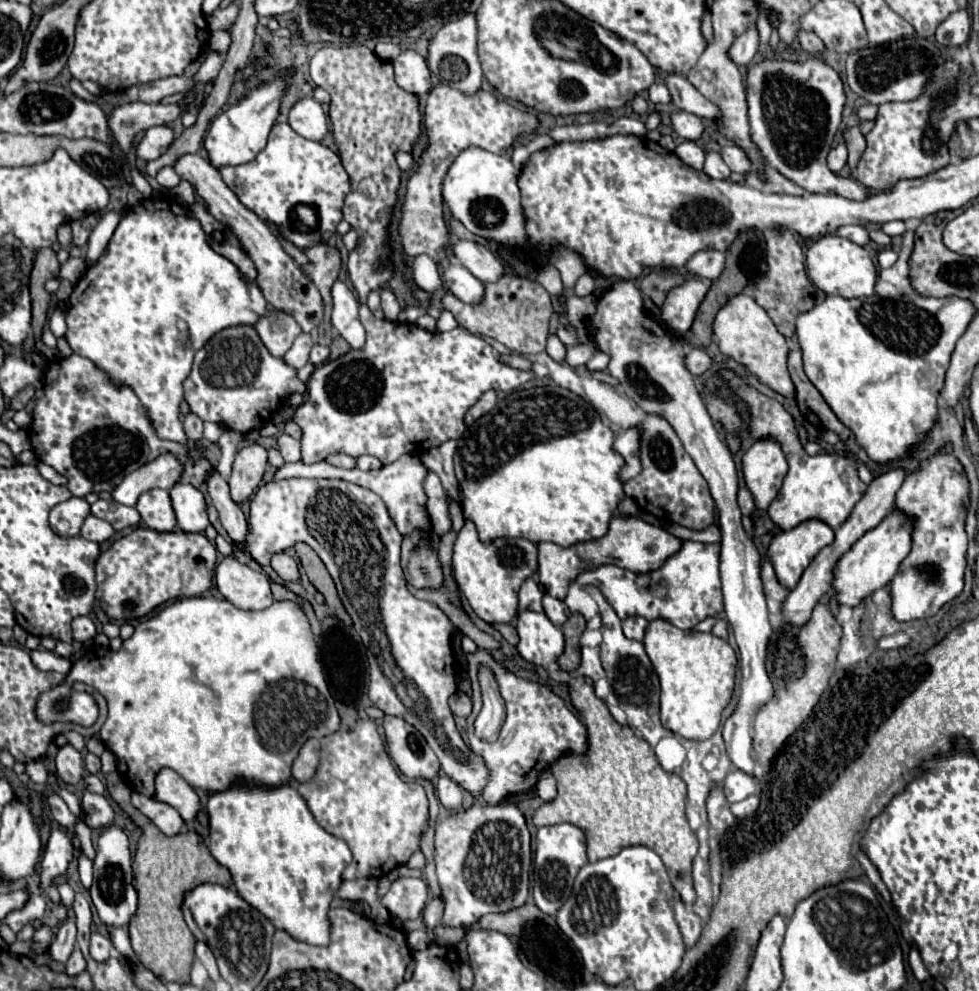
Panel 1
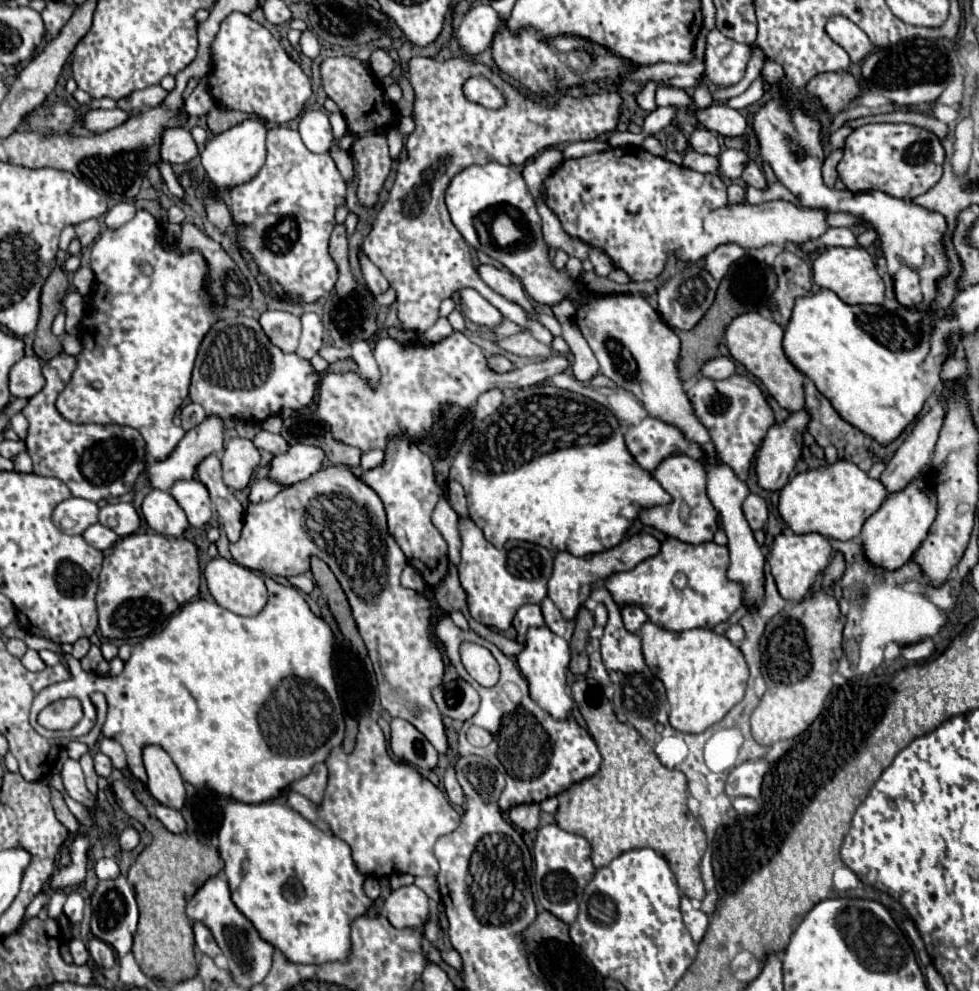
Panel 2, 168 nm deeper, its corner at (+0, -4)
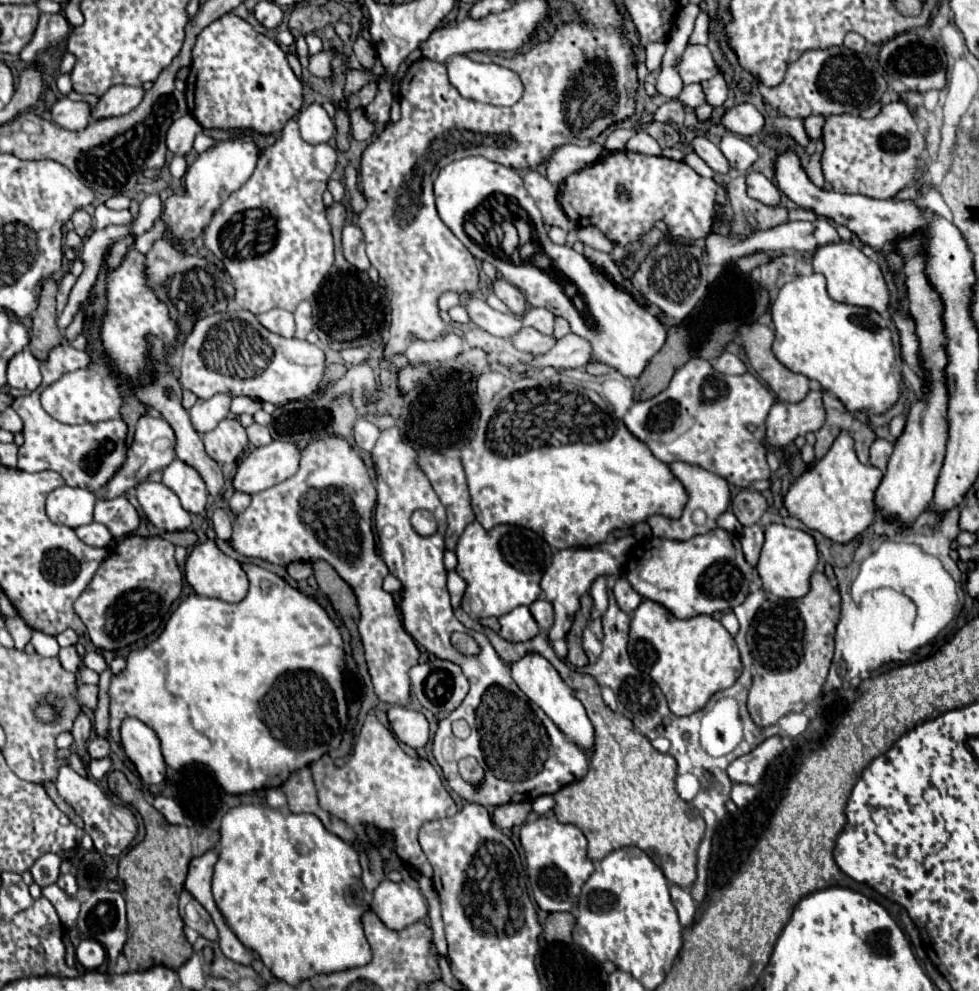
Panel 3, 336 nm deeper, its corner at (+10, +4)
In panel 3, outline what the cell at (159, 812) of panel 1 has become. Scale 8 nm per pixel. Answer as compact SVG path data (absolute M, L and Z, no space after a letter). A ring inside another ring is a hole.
M157 796L157 798L153 800L153 806L155 806L163 816L165 816L165 820L167 820L169 824L183 824L185 814L183 814L183 810L179 808L179 804L173 802L171 798Z

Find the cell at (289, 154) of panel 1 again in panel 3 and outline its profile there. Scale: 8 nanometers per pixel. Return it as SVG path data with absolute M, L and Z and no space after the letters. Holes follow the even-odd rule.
M289 120L275 144L261 150L251 178L219 206L219 218L213 218L205 230L205 244L225 264L237 290L235 300L241 308L253 314L273 308L293 312L299 302L311 300L321 286L321 280L333 264L333 238L321 196L335 170L335 158L335 148L329 144L307 144L299 136L297 122Z

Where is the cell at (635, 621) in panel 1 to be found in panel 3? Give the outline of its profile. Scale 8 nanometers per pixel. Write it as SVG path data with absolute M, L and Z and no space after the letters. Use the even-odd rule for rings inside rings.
M617 578L615 586L613 586L613 596L617 606L625 612L625 614L633 614L637 610L637 606L641 604L641 596L631 588L631 584L625 578Z

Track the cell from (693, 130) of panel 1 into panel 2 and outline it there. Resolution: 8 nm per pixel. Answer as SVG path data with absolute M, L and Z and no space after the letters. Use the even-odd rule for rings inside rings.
M699 128L691 134L689 138L689 144L693 150L697 150L699 154L709 154L709 156L719 156L721 148L719 148L719 142L715 138L715 134L711 130L705 130L705 128Z

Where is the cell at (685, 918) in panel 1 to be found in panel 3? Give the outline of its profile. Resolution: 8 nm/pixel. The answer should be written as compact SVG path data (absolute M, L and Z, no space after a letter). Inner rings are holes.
M671 884L671 886L669 886L669 894L671 894L671 900L673 900L675 908L677 908L677 914L679 914L679 922L681 922L681 926L689 926L689 924L693 922L693 918L695 918L695 912L697 912L695 902L693 902L689 890Z

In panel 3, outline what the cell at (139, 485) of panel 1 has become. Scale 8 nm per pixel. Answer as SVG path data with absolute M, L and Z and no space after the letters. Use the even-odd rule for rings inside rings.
M217 394L209 400L197 400L195 406L189 410L193 428L199 434L213 430L223 418L229 416L229 404L231 404L231 396L225 394Z

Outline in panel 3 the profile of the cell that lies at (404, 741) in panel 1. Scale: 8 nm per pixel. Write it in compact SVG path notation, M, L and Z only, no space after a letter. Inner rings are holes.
M391 706L387 710L391 732L395 738L415 750L423 748L429 740L429 724L421 712L409 710L409 708L399 708Z

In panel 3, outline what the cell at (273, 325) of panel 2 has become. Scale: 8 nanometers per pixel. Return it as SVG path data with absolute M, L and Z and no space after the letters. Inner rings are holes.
M269 310L257 316L257 320L273 334L279 334L283 338L293 338L295 332L295 322L293 322L293 314L287 310Z

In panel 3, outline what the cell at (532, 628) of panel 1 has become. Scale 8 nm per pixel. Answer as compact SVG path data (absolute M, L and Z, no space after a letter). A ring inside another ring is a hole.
M529 652L511 664L511 674L517 686L527 694L527 698L535 702L565 732L565 736L569 736L569 740L579 744L583 750L589 750L593 746L593 726L585 714L583 704L575 700L571 688L567 688L567 684L561 680L561 676L547 658L537 652Z

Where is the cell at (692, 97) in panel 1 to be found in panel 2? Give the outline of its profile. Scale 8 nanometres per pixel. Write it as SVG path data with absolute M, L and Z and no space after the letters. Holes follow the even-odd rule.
M711 104L705 110L699 110L697 120L711 132L717 132L721 136L743 136L747 128L747 120L741 112L725 106L725 104Z

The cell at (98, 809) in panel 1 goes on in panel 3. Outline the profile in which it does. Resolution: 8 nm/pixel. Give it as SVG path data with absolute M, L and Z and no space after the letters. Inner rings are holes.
M85 712L79 714L77 720L75 720L75 726L73 726L71 734L73 734L73 748L77 750L77 754L81 756L81 760L83 760L85 766L89 766L89 762L91 762L91 758L87 754L87 740L91 738L91 730L93 730L93 724L91 724L89 716Z

